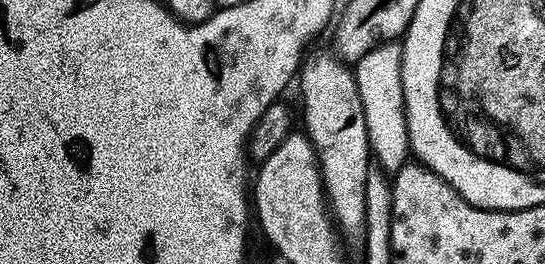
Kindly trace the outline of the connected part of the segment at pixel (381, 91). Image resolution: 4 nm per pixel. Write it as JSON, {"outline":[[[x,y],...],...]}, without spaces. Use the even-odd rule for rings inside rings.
{"outline":[[[398,42],[377,44],[352,68],[354,81],[364,106],[364,126],[368,128],[368,142],[377,167],[387,174],[399,172],[411,155],[406,107],[402,90],[402,46]]]}

